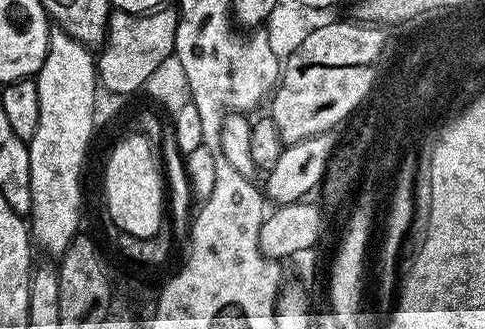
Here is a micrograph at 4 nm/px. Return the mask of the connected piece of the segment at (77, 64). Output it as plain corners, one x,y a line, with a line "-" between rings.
51,28
48,51
36,80
40,95
40,124
36,126
36,135
32,135
28,143
32,167
32,207
29,212
29,216
34,217
32,241
44,252
60,255
80,233
78,220
82,217
82,164
90,149
90,136
96,133
92,121
93,103
100,89
95,54
62,29

